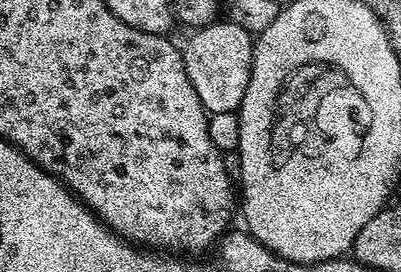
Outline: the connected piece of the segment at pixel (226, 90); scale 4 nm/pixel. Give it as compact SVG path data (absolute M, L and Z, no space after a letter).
M218 19L205 29L195 30L191 36L182 52L186 75L190 75L190 83L194 83L198 99L202 99L209 114L237 112L252 74L253 34L247 33L233 21Z

